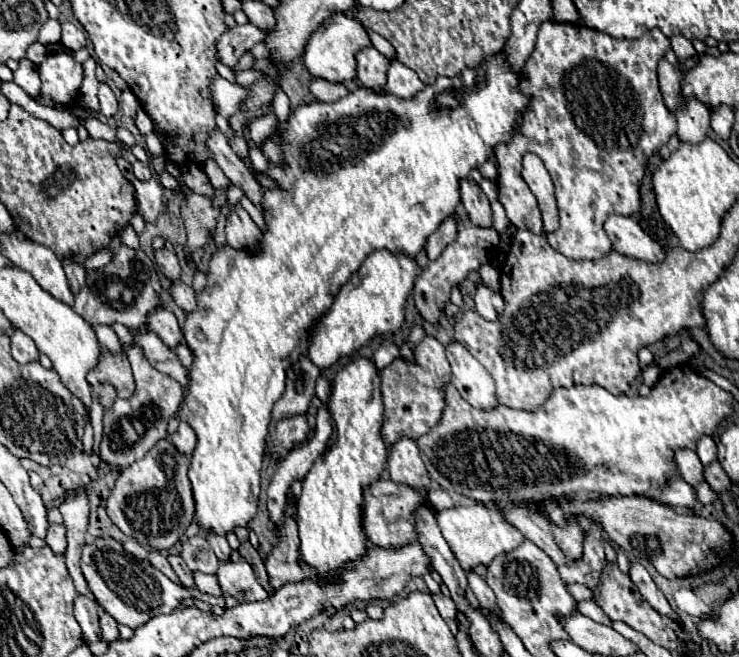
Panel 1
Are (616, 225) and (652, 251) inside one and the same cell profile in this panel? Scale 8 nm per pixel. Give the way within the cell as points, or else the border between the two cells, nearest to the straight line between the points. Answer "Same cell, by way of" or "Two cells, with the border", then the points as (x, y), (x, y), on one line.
Same cell, by way of (642, 246)

